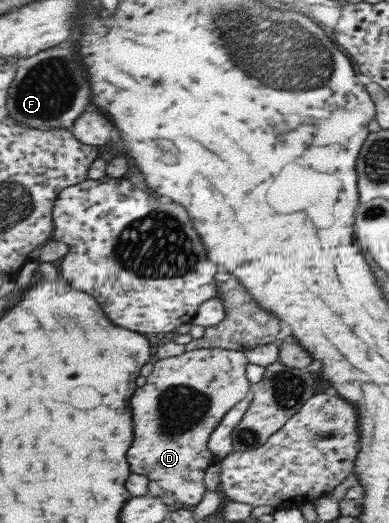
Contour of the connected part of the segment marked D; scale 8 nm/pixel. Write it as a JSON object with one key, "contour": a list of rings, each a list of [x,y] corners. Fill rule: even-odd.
{"contour":[[[218,348],[194,350],[174,358],[159,360],[154,372],[148,376],[148,384],[136,390],[132,398],[132,408],[136,414],[136,442],[128,452],[128,460],[132,462],[132,472],[138,472],[150,479],[151,495],[164,498],[170,503],[200,504],[203,501],[202,498],[207,493],[204,486],[206,468],[217,461],[215,454],[209,449],[212,433],[250,392],[251,380],[248,379],[247,368],[251,363],[248,355],[240,350]],[[172,386],[184,386],[184,392],[168,394],[170,390],[176,390]]]}

